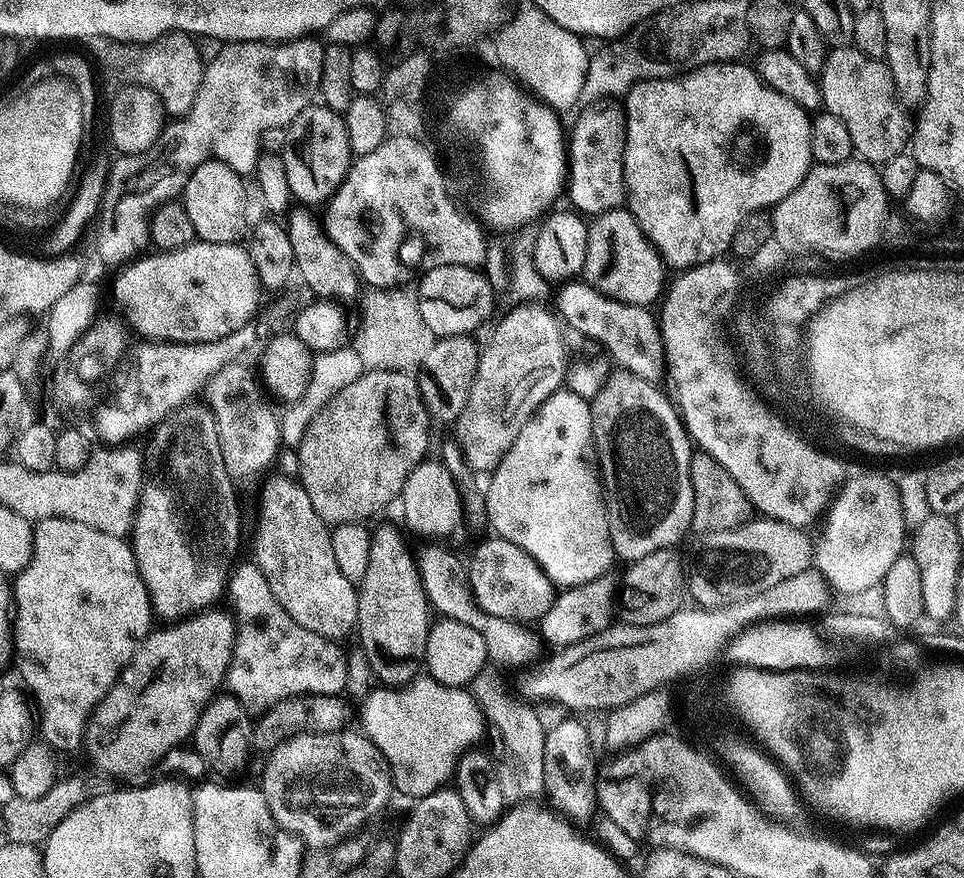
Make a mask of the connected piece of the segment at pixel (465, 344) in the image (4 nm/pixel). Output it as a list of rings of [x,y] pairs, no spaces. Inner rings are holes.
[[[471,335],[446,336],[435,341],[425,361],[418,369],[420,397],[433,421],[451,425],[462,414],[468,401],[470,386],[474,382],[476,367],[480,361],[480,348]]]

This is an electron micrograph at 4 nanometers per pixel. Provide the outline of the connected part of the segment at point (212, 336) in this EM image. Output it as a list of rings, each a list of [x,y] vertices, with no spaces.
[[[202,240],[178,250],[152,254],[156,256],[141,255],[123,267],[116,280],[116,298],[126,308],[126,318],[131,327],[135,331],[137,328],[144,335],[141,337],[152,342],[167,340],[177,344],[197,344],[221,340],[245,326],[261,307],[262,289],[254,270],[254,262],[248,257],[247,251],[240,250],[235,256],[236,250],[236,244],[211,244]]]

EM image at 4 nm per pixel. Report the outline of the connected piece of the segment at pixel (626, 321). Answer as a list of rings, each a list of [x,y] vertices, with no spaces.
[[[568,282],[561,288],[564,289],[556,296],[555,311],[565,325],[568,323],[574,331],[597,340],[609,352],[607,355],[617,369],[638,374],[638,378],[643,380],[660,382],[660,379],[665,379],[664,343],[657,317],[651,307],[618,302],[594,291],[583,282]]]

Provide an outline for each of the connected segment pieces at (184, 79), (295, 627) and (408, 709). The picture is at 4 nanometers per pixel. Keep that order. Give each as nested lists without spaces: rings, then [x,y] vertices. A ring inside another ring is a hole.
[[[168,32],[145,44],[117,43],[112,52],[112,64],[120,71],[125,85],[137,84],[143,88],[154,90],[164,103],[165,113],[169,117],[185,116],[194,106],[194,97],[198,94],[198,86],[202,86],[205,61],[200,57],[196,40],[187,32]]]
[[[254,562],[237,563],[229,575],[226,592],[229,597],[232,595],[231,611],[235,619],[235,640],[228,664],[226,688],[228,686],[227,691],[245,711],[249,714],[259,714],[287,696],[305,694],[335,696],[345,691],[348,660],[345,649],[340,649],[341,645],[337,641],[320,637],[313,631],[306,630],[305,626],[294,622],[294,618],[279,605],[277,598],[274,598],[259,566]]]
[[[417,675],[409,684],[376,686],[362,700],[363,735],[378,746],[392,773],[392,787],[411,798],[429,796],[455,777],[460,759],[484,736],[486,719],[471,691],[451,688],[430,675]]]

